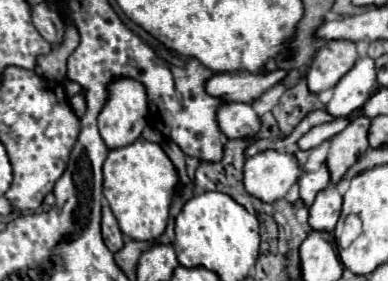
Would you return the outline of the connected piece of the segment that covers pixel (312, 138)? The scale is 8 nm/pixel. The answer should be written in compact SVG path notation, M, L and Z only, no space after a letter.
M334 119L332 123L324 123L324 125L312 127L312 129L298 141L298 147L300 147L300 149L318 147L322 141L326 141L326 139L330 139L332 135L340 133L348 123L350 123L348 119Z

